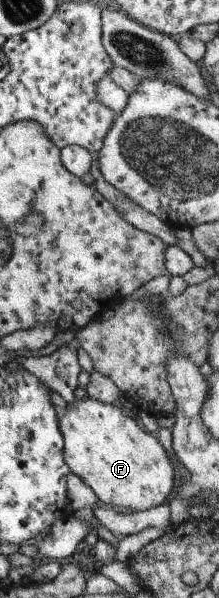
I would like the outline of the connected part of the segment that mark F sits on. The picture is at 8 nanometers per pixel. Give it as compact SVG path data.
M83 397L79 401L73 400L72 404L66 404L61 413L58 413L59 419L59 431L63 440L63 461L68 467L68 470L78 476L78 480L81 479L87 486L90 487L94 495L99 501L107 505L111 505L114 509L119 509L120 511L127 512L140 512L151 509L152 507L157 507L166 503L169 503L170 494L172 493L174 468L168 457L169 451L163 449L160 445L155 434L144 432L138 425L136 425L136 420L134 416L126 413L117 403L113 404L100 404L99 402L94 402L88 397Z

